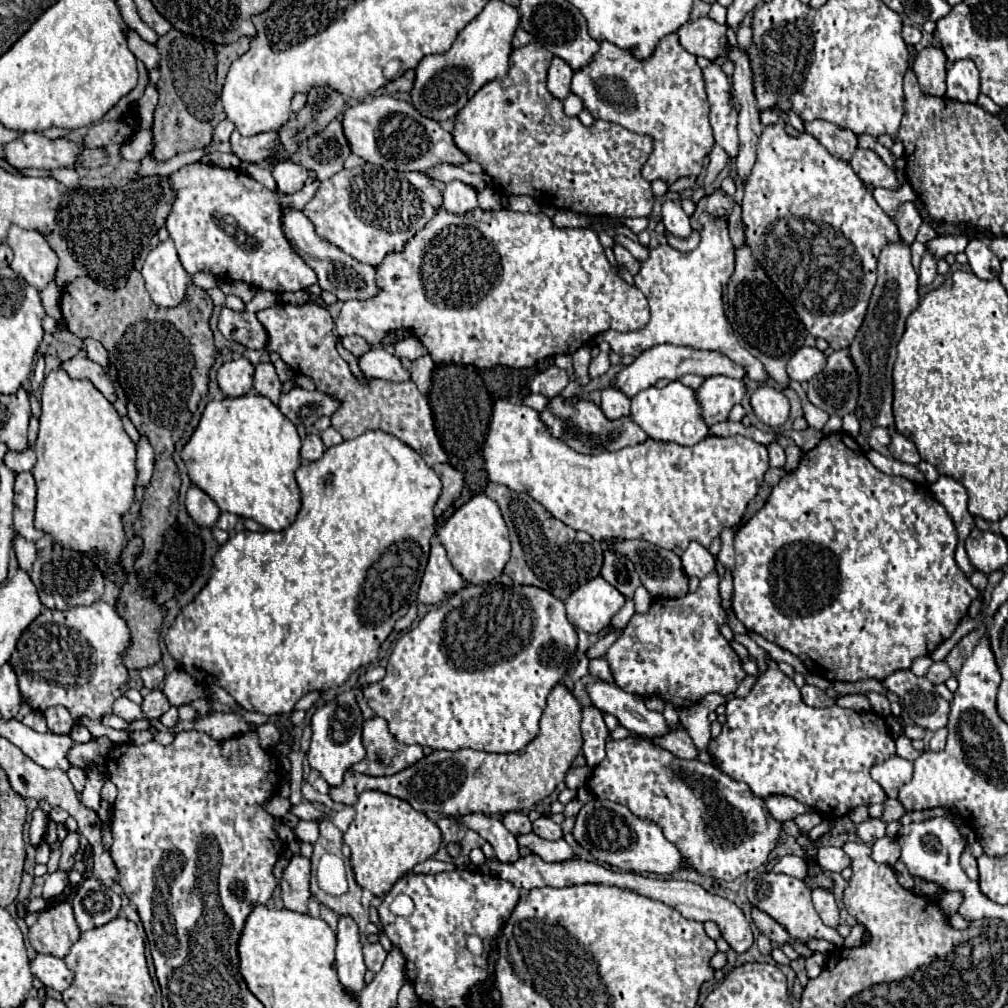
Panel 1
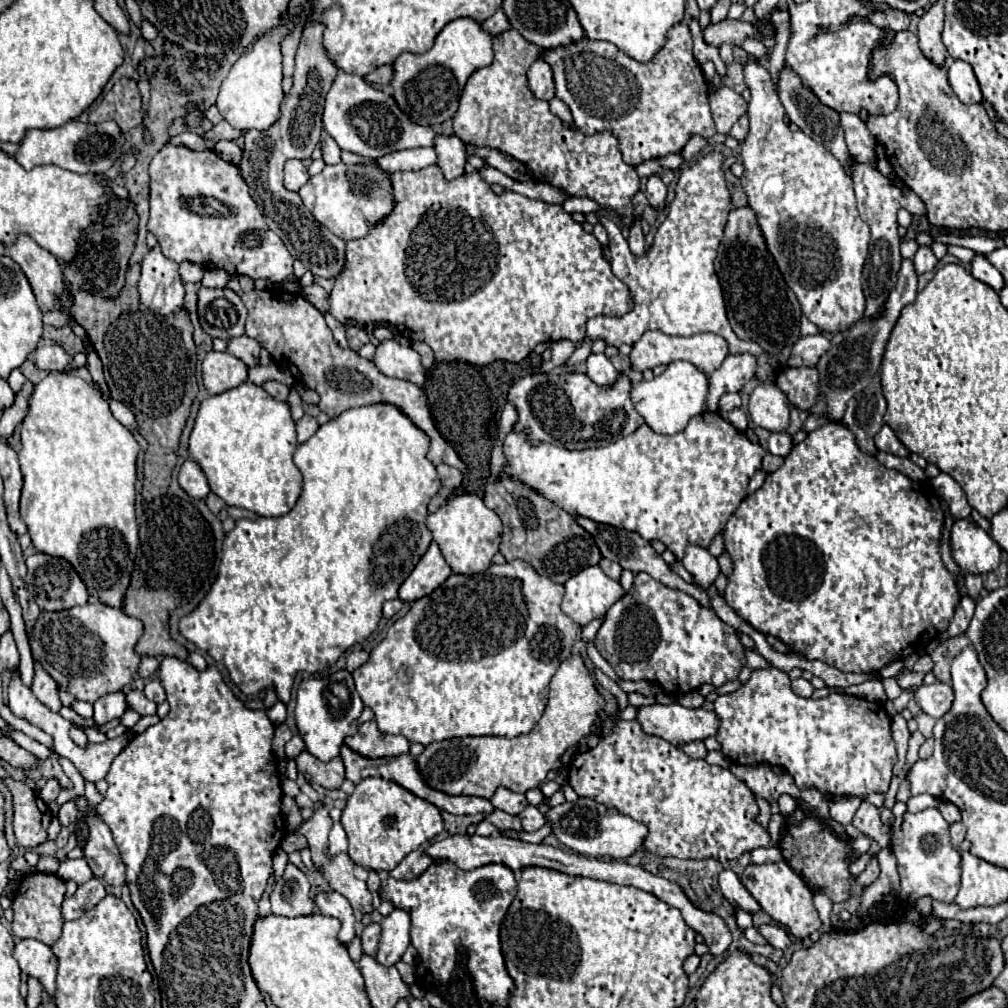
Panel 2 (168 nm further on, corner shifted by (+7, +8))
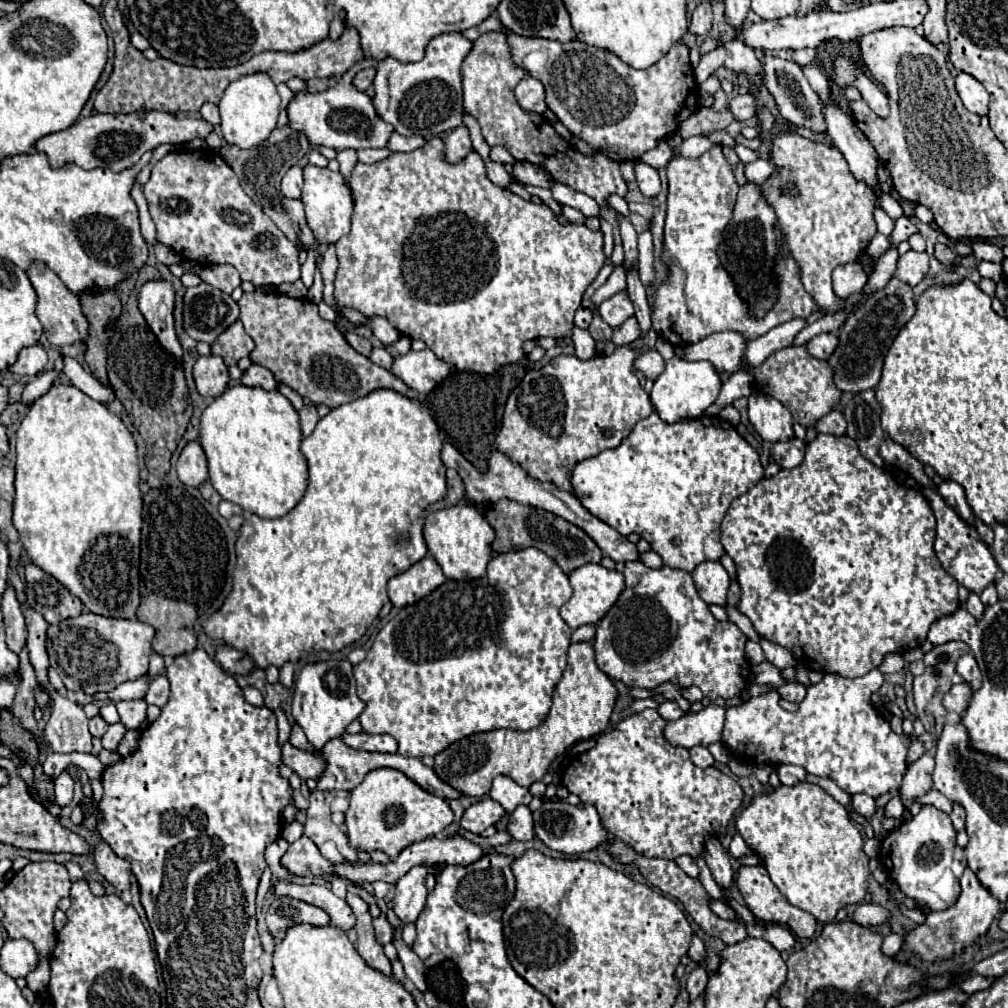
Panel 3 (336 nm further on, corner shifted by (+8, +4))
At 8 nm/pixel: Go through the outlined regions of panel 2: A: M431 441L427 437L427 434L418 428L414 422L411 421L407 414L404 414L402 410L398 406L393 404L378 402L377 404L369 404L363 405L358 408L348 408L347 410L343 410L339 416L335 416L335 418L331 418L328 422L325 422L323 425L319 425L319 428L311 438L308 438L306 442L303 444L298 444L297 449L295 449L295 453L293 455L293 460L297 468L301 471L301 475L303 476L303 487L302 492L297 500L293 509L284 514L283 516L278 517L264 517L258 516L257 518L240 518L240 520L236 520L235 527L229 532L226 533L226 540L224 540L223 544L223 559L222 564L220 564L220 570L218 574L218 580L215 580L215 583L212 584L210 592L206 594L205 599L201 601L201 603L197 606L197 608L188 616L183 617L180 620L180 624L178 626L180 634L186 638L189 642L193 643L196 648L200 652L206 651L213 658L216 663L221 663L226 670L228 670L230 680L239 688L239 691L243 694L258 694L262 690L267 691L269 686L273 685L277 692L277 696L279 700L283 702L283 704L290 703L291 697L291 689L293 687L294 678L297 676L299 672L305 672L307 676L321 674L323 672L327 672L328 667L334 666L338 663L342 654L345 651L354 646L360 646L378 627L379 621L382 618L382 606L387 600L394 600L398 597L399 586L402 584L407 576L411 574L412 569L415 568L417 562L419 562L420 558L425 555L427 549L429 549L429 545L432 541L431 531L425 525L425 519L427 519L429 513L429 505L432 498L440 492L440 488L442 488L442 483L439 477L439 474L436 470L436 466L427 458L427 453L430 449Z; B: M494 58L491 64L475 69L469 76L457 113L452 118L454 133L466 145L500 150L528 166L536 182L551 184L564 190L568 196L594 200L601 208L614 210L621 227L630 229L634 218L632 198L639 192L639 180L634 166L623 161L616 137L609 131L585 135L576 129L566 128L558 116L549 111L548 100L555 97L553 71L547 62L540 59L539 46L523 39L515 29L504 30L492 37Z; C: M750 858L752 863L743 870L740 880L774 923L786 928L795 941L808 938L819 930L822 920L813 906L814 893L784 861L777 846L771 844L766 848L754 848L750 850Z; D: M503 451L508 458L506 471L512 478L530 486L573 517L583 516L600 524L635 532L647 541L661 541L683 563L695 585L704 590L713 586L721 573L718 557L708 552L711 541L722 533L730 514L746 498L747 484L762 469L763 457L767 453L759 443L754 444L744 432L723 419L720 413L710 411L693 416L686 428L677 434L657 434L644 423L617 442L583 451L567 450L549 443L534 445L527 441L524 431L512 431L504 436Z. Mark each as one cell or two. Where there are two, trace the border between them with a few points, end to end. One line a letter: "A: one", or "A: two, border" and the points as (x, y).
A: one
B: two, border (538, 57), (526, 71), (526, 83), (528, 90), (533, 95), (538, 99), (547, 101)
C: two, border (783, 861), (770, 861), (760, 864), (752, 863)
D: two, border (707, 549), (699, 545), (690, 544), (685, 549), (681, 560)

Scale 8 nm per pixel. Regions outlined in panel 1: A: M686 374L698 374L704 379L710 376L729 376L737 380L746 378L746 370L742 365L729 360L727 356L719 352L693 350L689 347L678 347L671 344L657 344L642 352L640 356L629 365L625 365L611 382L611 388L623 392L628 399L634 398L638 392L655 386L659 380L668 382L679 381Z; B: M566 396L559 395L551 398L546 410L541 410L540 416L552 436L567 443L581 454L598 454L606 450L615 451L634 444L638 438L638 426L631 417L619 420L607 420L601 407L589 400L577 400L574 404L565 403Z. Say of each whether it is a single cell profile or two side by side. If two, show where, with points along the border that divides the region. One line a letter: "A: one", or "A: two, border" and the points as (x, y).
A: one
B: one

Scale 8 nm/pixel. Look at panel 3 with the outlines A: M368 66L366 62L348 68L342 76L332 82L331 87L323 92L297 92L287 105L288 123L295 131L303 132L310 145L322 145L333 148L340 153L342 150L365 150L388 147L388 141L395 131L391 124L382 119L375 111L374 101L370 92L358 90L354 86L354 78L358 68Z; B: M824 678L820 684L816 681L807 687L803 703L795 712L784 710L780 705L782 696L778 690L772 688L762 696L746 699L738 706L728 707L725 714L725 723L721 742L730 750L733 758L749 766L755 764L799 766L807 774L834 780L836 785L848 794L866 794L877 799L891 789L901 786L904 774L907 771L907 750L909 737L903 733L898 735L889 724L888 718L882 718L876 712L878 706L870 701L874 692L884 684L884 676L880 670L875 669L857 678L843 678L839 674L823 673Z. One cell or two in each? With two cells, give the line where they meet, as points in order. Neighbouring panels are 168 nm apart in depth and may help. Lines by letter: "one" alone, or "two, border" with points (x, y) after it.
A: one
B: one

